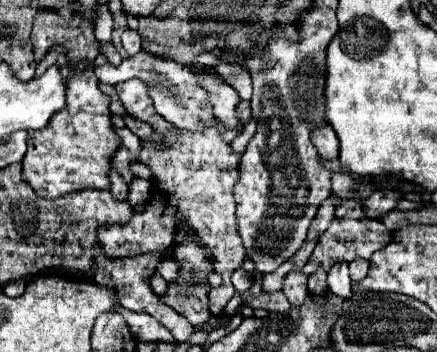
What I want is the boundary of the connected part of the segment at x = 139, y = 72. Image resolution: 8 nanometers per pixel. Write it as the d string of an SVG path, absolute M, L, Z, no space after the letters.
M141 50L139 54L121 60L119 66L113 66L107 62L103 66L95 66L93 72L101 84L121 84L129 78L143 80L151 92L155 110L177 128L199 132L209 126L215 126L227 144L231 144L241 134L241 128L227 130L227 126L223 126L219 120L215 120L215 116L211 114L211 102L209 102L207 92L203 92L203 88L199 88L199 76L195 76L195 72L191 72L191 66L187 66L187 64L175 64L175 60L159 60L159 56L147 56L147 52Z

